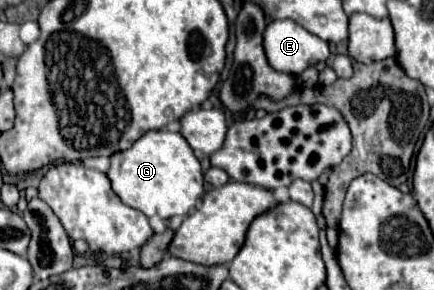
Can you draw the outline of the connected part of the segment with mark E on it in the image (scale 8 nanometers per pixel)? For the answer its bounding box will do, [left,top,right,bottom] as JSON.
[264,20,330,74]

